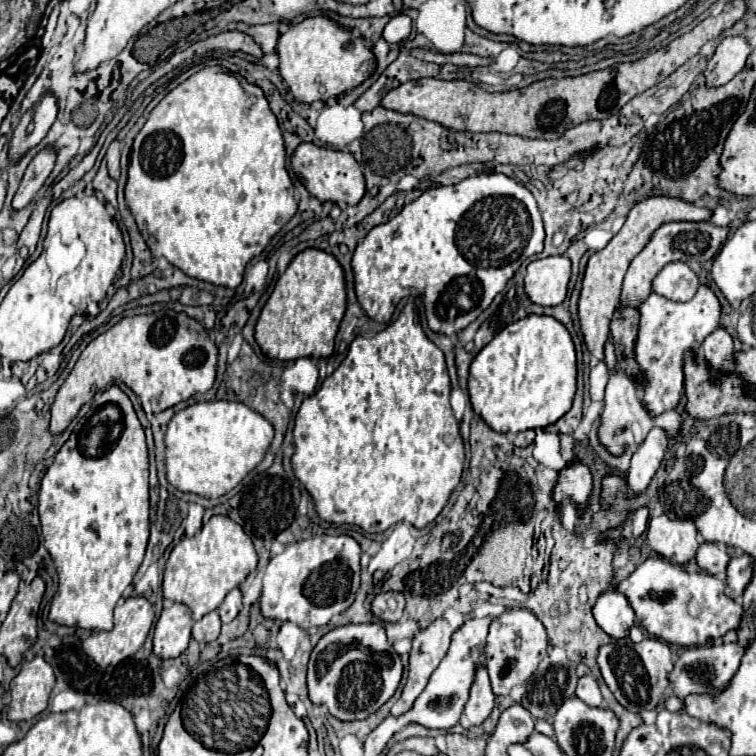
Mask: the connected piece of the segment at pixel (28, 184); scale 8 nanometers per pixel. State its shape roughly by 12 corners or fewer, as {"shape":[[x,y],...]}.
{"shape":[[45,147],[33,157],[13,199],[25,207],[51,175],[57,149]]}

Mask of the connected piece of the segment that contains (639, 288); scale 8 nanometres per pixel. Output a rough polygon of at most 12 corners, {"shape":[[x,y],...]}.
{"shape":[[711,222],[661,225],[631,261],[621,305],[639,307],[673,261],[707,263],[728,238]]}

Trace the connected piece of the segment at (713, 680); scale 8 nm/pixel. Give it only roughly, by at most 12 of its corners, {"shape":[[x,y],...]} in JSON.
{"shape":[[745,647],[685,649],[669,675],[679,699],[721,691]]}

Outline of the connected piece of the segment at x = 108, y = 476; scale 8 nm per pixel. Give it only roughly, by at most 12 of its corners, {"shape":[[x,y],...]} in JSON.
{"shape":[[95,397],[41,480],[49,617],[113,629],[149,539],[143,427]]}

